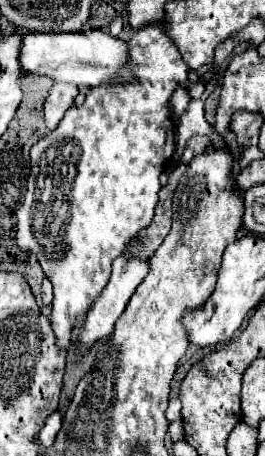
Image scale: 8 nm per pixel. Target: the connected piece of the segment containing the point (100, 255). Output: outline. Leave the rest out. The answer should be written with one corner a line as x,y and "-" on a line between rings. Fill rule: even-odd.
148,25
134,33
128,45
132,69
122,71
114,85
90,89
84,105
68,109
60,125
30,149
28,191
16,213
18,247
36,255
54,287
50,325
56,335
56,345
64,349
72,345
72,327
76,319
90,311
94,297
106,287
112,261
142,229
146,229
146,225
150,225
158,203
158,177
176,149
176,125
172,123
166,103
178,83
186,85
188,67
182,61
178,47
174,47
158,25
-
74,251
80,251
80,263
74,261
72,255
78,255

